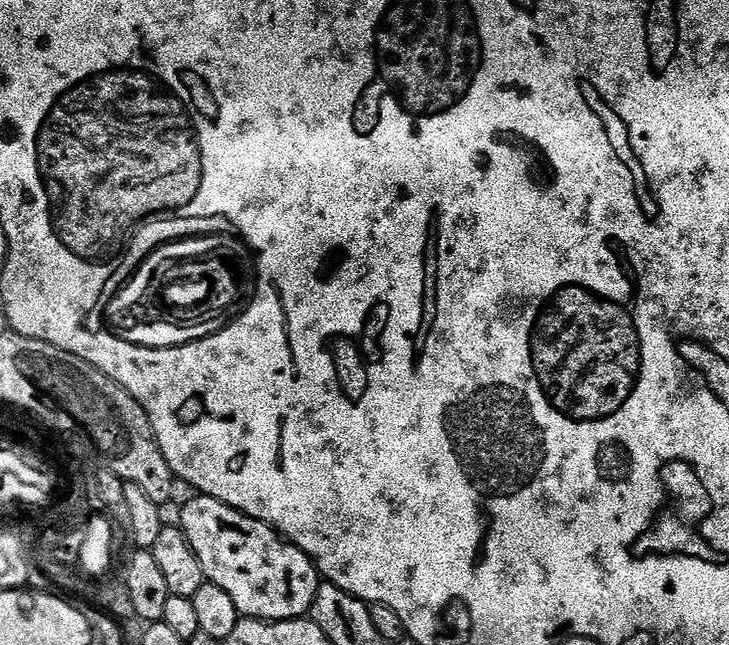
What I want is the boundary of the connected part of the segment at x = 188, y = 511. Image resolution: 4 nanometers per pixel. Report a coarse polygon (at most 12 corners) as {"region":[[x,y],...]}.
{"region":[[212,496],[180,512],[241,617],[307,617],[312,559]]}

